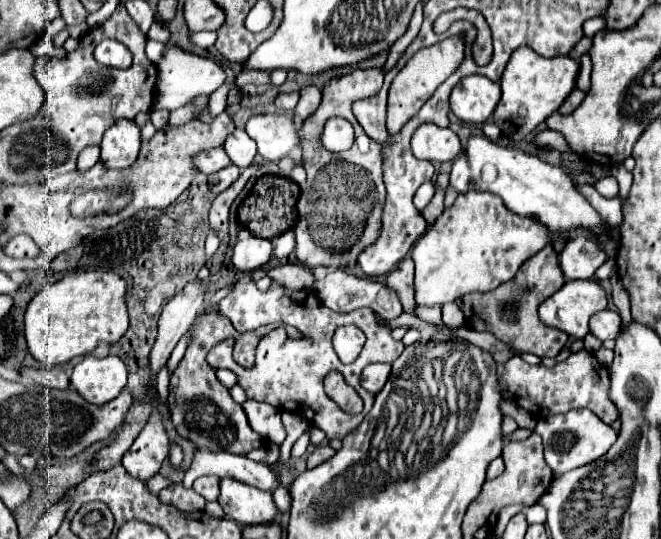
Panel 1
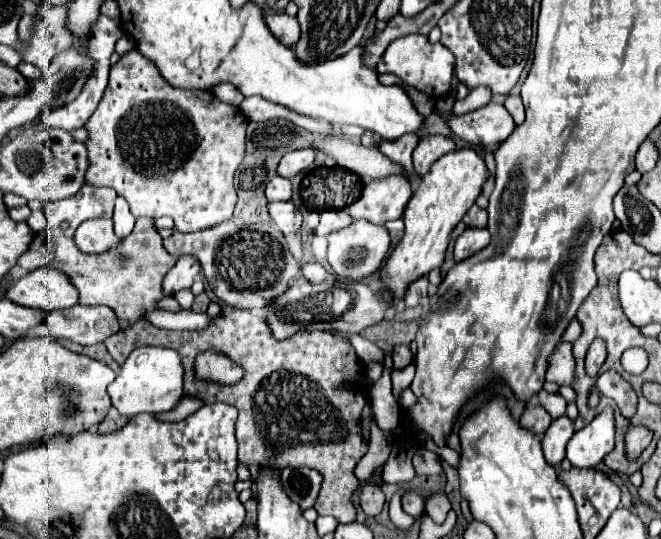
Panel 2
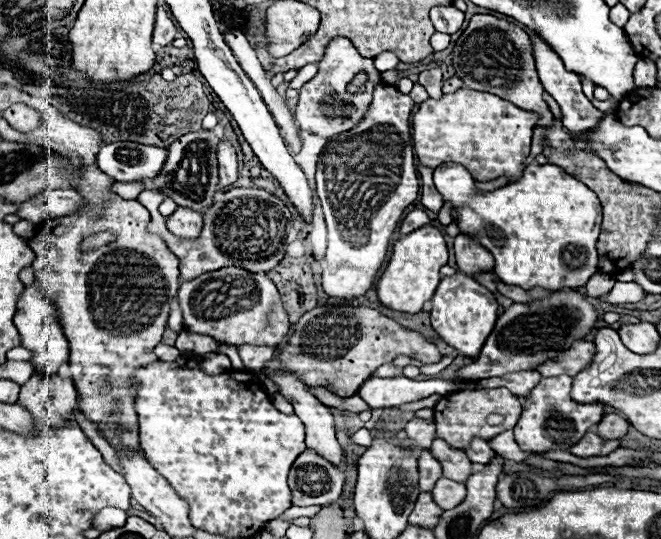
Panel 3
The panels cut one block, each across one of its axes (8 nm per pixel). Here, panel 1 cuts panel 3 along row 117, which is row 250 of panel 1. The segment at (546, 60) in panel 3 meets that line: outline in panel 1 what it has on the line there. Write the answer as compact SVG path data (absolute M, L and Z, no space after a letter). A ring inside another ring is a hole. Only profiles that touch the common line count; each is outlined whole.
M586 236L570 238L558 256L560 268L566 280L586 280L592 278L596 268L606 262L606 252Z

